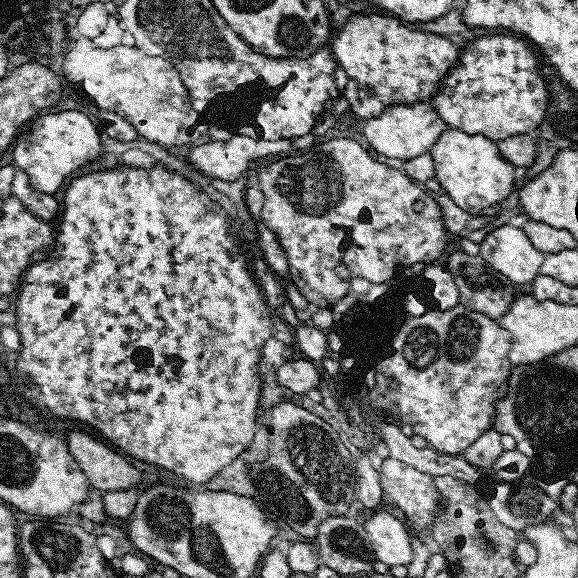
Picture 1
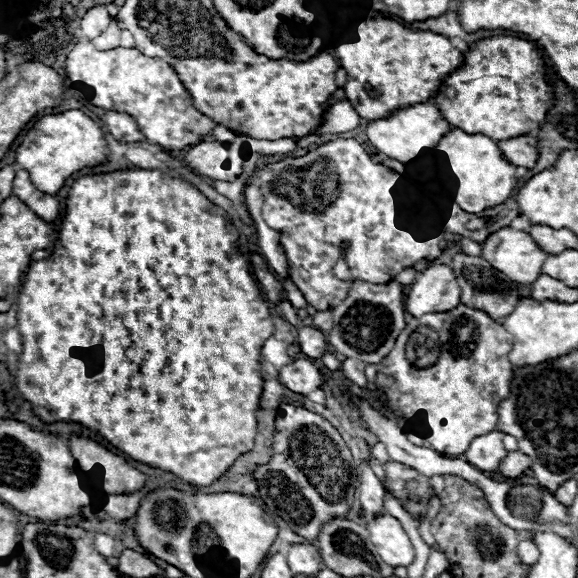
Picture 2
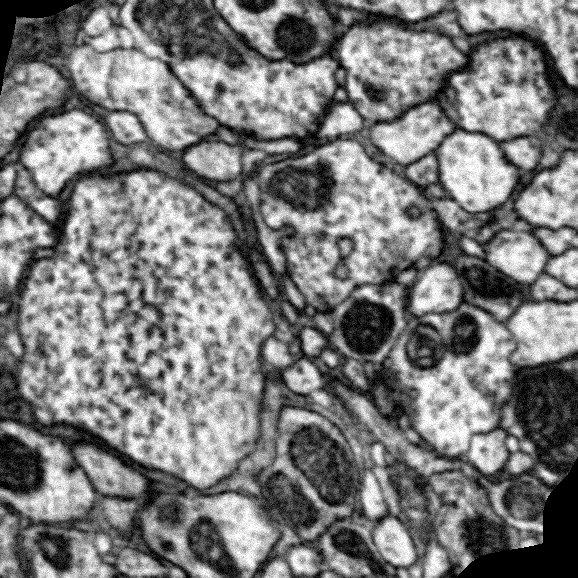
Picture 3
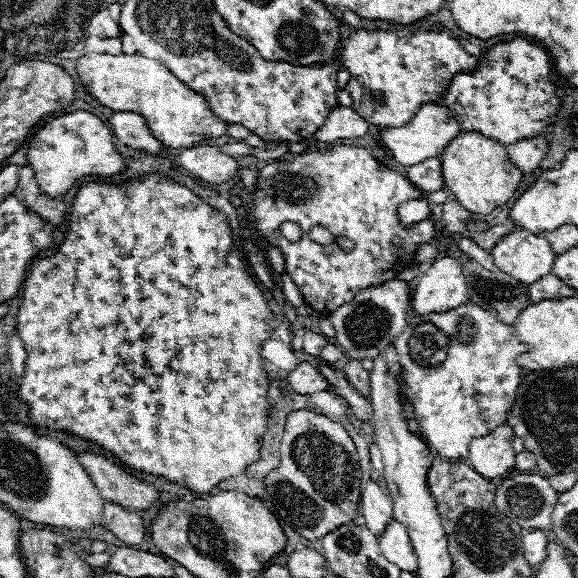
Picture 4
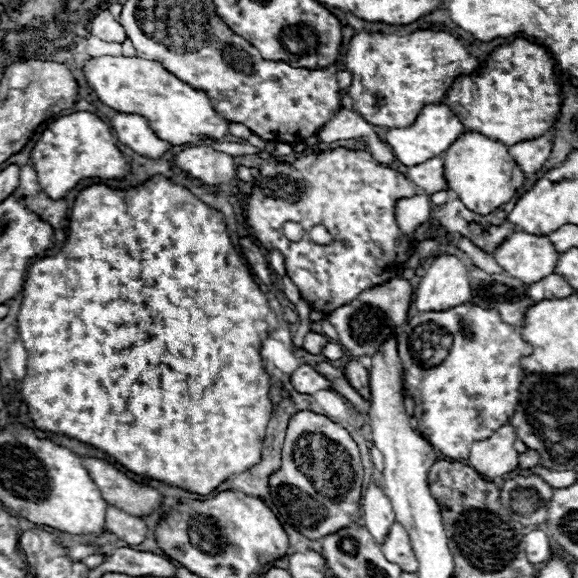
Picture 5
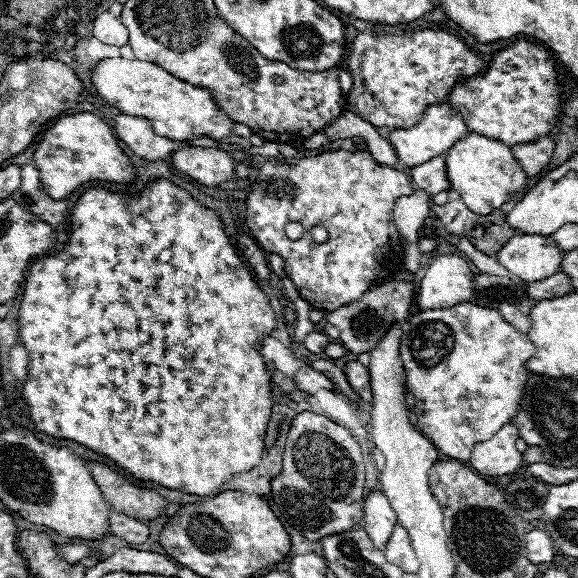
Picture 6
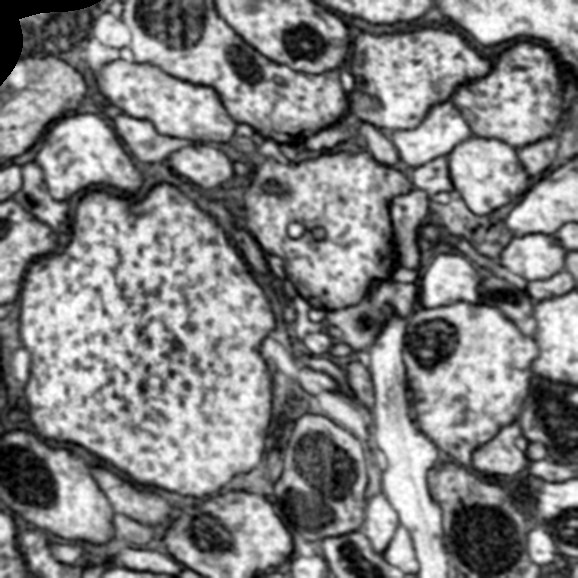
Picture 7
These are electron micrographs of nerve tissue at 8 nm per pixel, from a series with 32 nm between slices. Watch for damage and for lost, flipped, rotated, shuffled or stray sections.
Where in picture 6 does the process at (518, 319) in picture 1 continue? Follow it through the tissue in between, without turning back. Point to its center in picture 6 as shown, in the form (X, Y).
(569, 335)

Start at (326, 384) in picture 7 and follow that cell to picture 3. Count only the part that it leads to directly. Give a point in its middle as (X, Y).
(303, 377)

